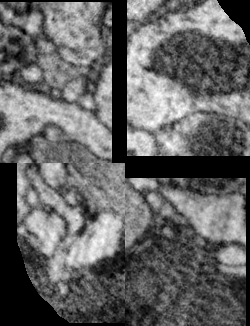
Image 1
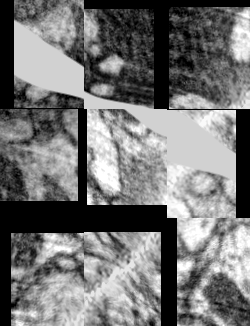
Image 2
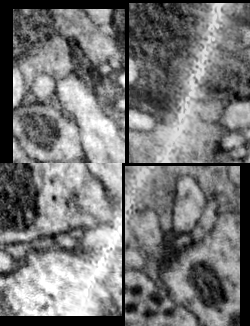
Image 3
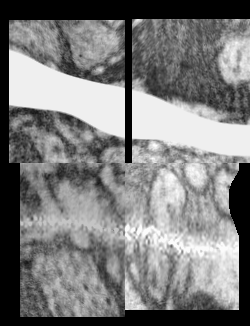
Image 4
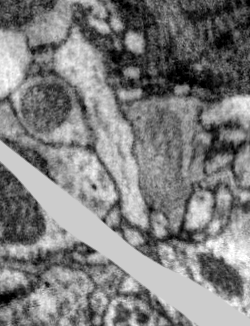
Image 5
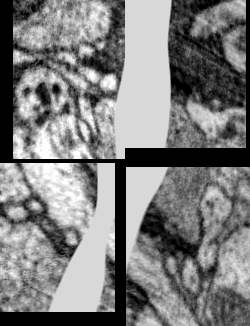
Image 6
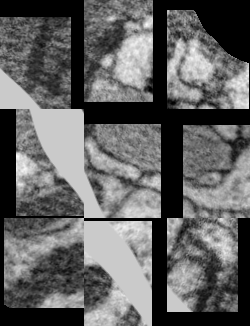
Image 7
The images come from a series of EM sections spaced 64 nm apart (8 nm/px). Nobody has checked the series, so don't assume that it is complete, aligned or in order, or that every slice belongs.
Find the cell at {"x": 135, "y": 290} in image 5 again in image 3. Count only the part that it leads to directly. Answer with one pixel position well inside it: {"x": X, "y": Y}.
{"x": 133, "y": 261}

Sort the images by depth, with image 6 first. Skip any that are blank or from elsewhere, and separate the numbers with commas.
6, 4, 2, 3, 5, 1, 7

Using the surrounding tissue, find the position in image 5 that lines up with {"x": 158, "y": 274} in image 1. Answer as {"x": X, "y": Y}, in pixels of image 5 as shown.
{"x": 164, "y": 48}

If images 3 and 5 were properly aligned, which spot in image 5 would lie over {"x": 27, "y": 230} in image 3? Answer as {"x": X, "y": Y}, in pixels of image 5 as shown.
{"x": 27, "y": 242}

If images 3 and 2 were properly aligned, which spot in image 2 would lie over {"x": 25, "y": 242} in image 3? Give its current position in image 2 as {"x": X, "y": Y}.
{"x": 32, "y": 280}

